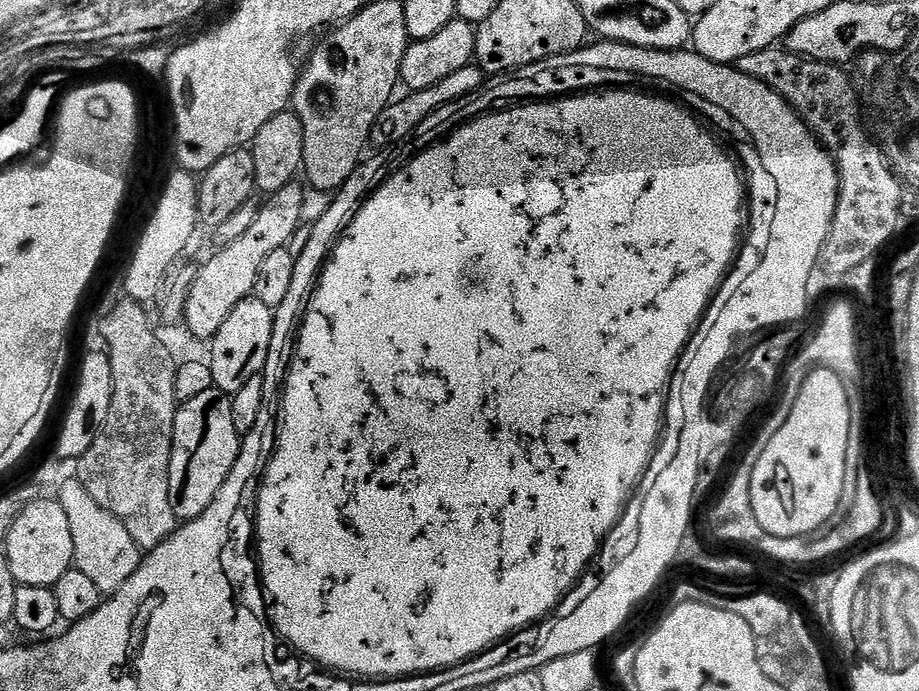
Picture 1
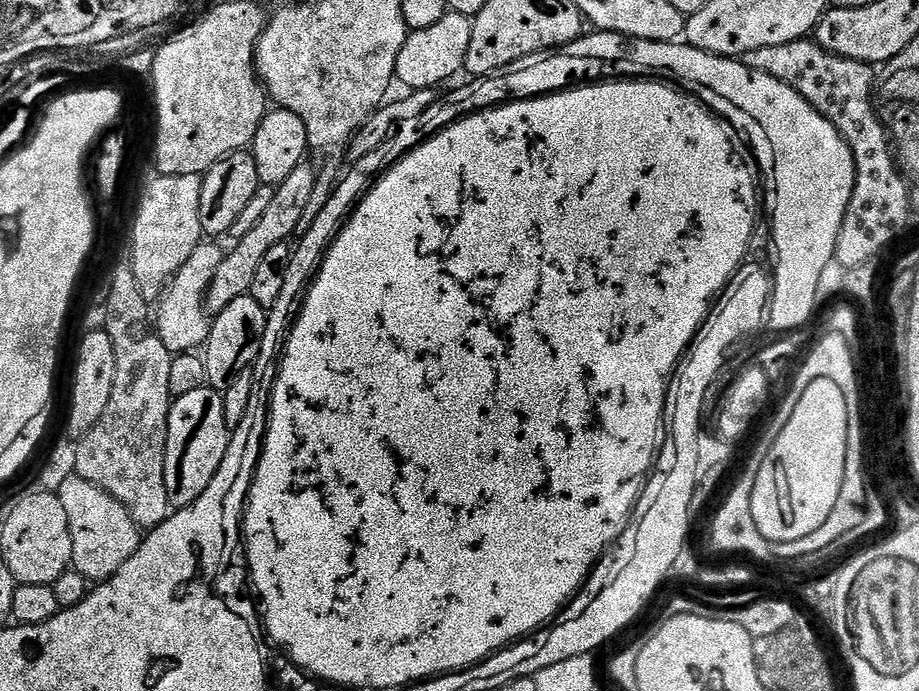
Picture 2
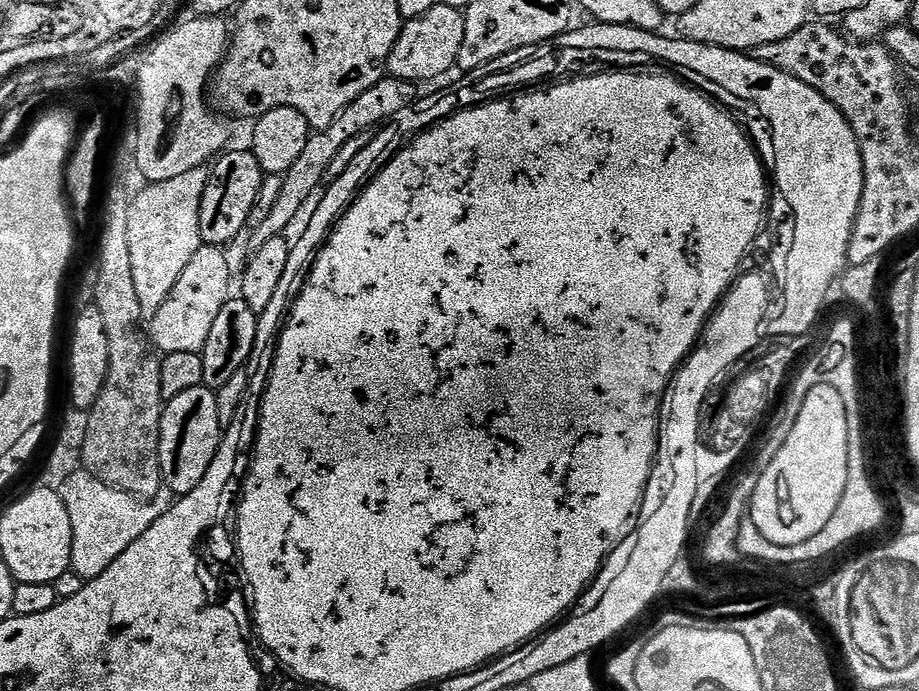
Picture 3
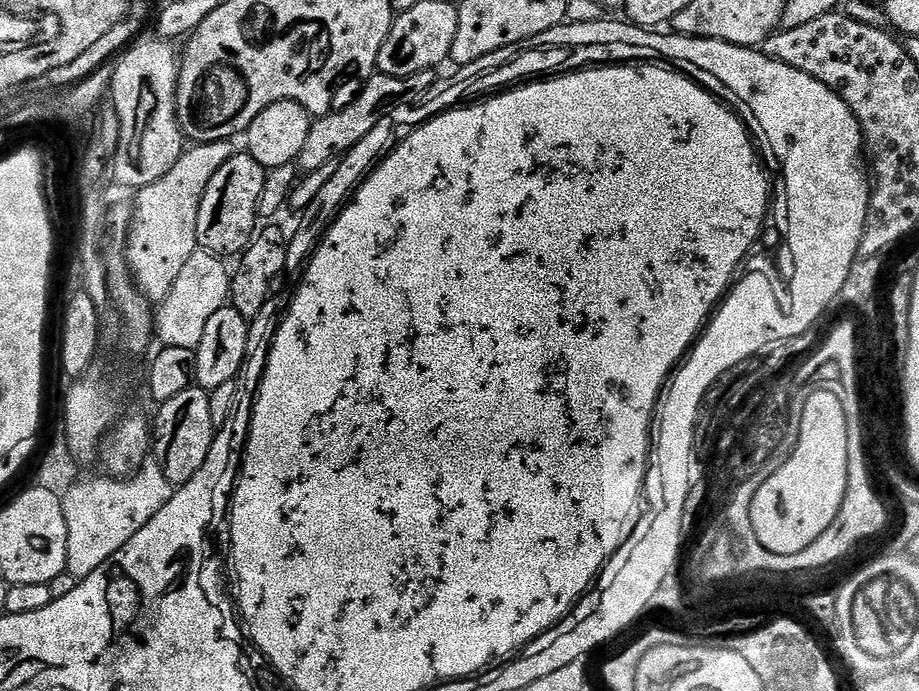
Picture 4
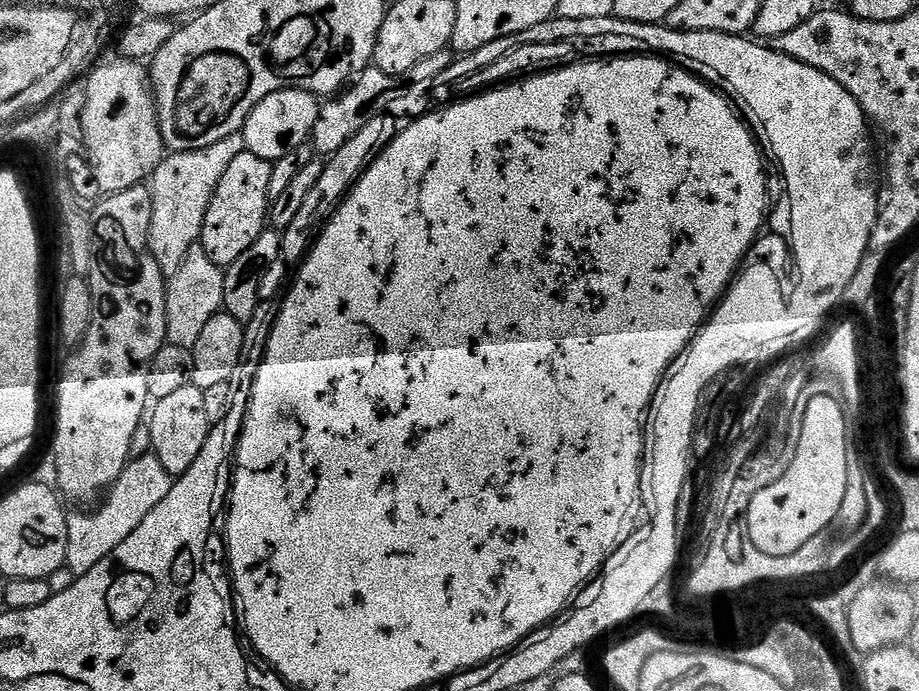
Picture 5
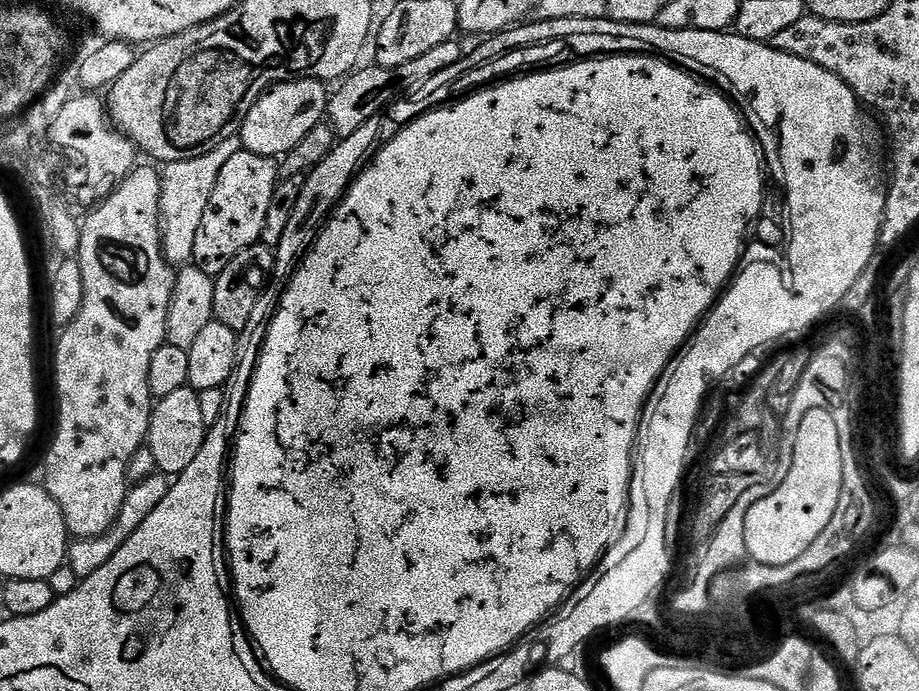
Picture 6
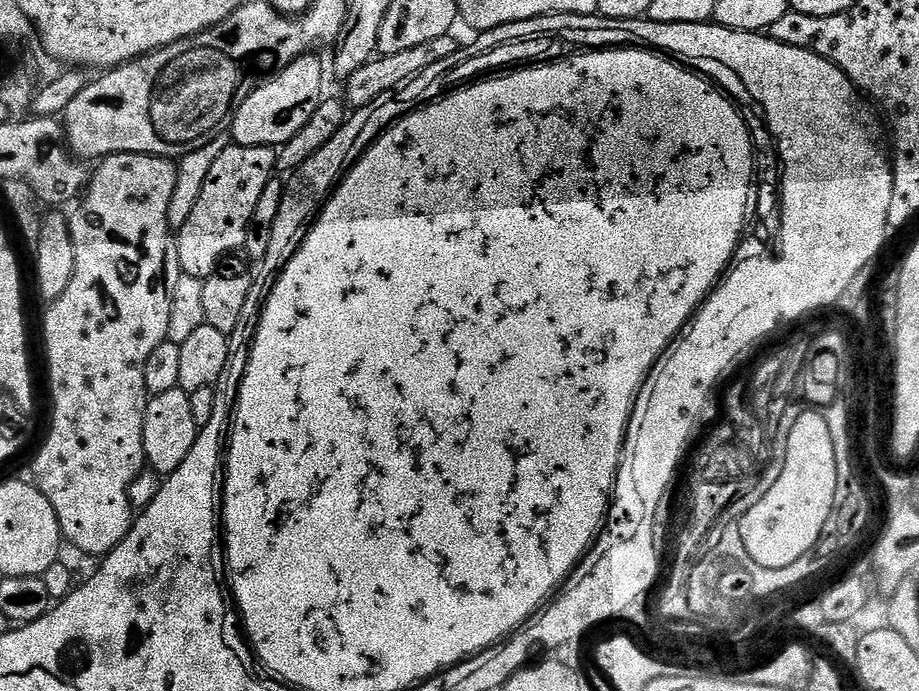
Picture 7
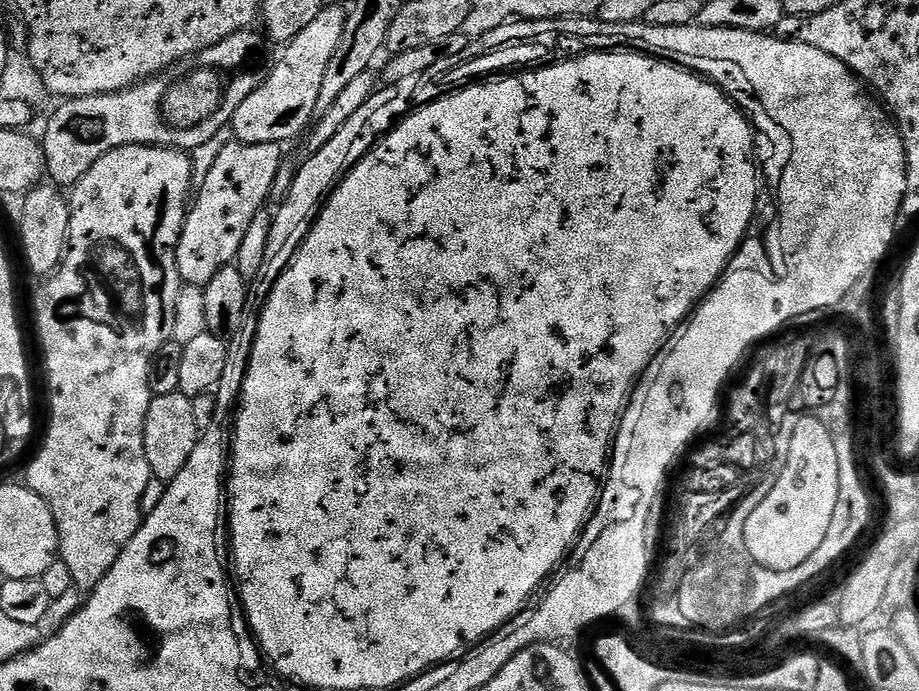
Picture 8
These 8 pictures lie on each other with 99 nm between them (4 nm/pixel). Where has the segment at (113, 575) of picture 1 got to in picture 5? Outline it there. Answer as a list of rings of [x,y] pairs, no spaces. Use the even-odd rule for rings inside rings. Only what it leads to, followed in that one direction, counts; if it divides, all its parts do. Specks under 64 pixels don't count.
[[[155,454],[137,455],[129,459],[122,474],[107,489],[106,495],[99,501],[97,512],[88,512],[83,516],[80,512],[72,512],[68,518],[68,537],[66,538],[66,567],[76,576],[85,576],[92,572],[102,558],[114,554],[143,520],[150,515],[150,510],[170,494],[174,477],[158,462]]]

